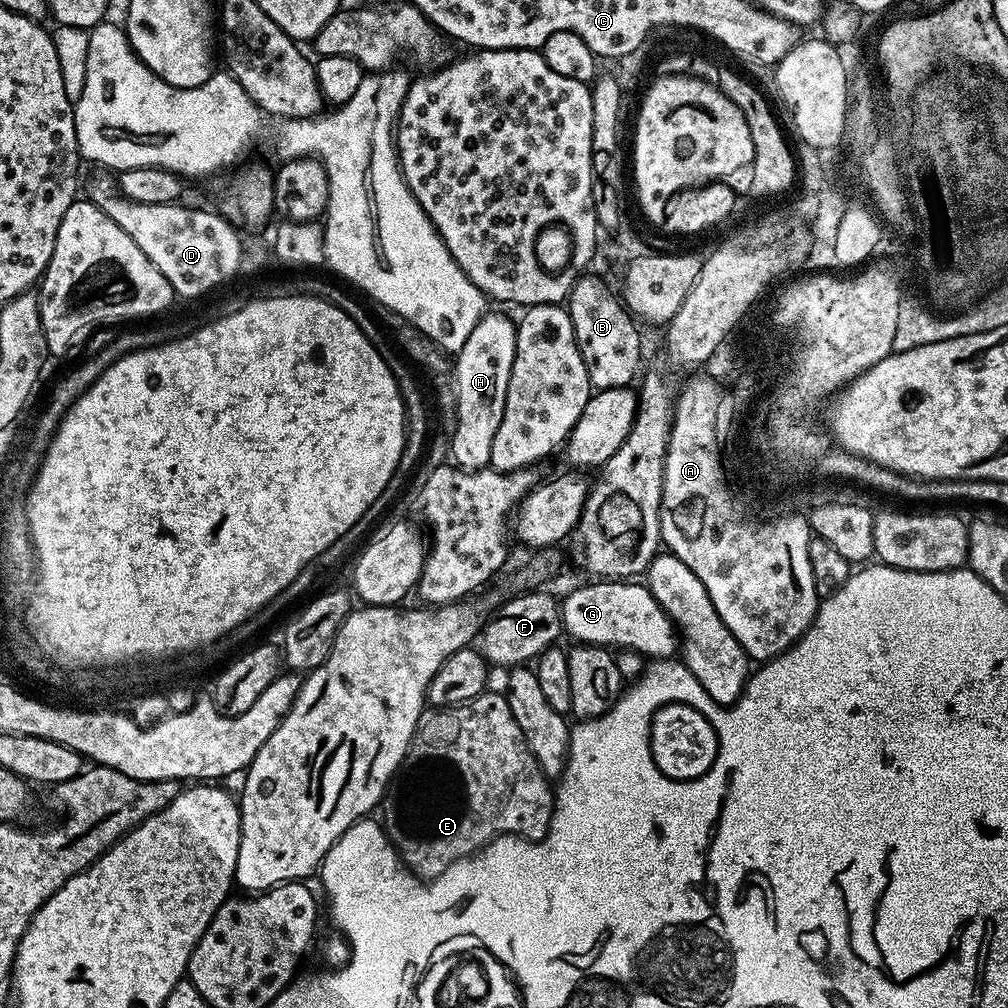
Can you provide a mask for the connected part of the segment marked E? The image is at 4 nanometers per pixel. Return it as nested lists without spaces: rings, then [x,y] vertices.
[[[485,690],[479,696],[475,696],[472,700],[465,700],[462,704],[432,706],[421,712],[412,735],[412,741],[408,747],[406,766],[402,766],[397,770],[395,776],[392,777],[391,784],[388,785],[387,792],[384,794],[382,827],[388,833],[388,838],[397,852],[400,853],[401,860],[421,878],[441,876],[446,870],[446,866],[450,866],[463,856],[471,856],[473,852],[483,848],[484,845],[489,844],[498,836],[523,836],[525,840],[541,840],[548,832],[554,807],[553,785],[544,775],[540,764],[528,748],[528,744],[523,738],[522,730],[519,729],[518,722],[515,721],[514,714],[511,713],[507,695],[500,693],[499,696],[498,693],[492,691]]]

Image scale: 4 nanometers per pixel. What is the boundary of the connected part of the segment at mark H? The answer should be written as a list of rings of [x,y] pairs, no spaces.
[[[485,311],[484,317],[470,330],[470,338],[454,356],[457,394],[457,429],[450,435],[455,467],[465,470],[487,468],[492,463],[494,434],[502,426],[510,370],[514,366],[517,325],[500,312]]]

